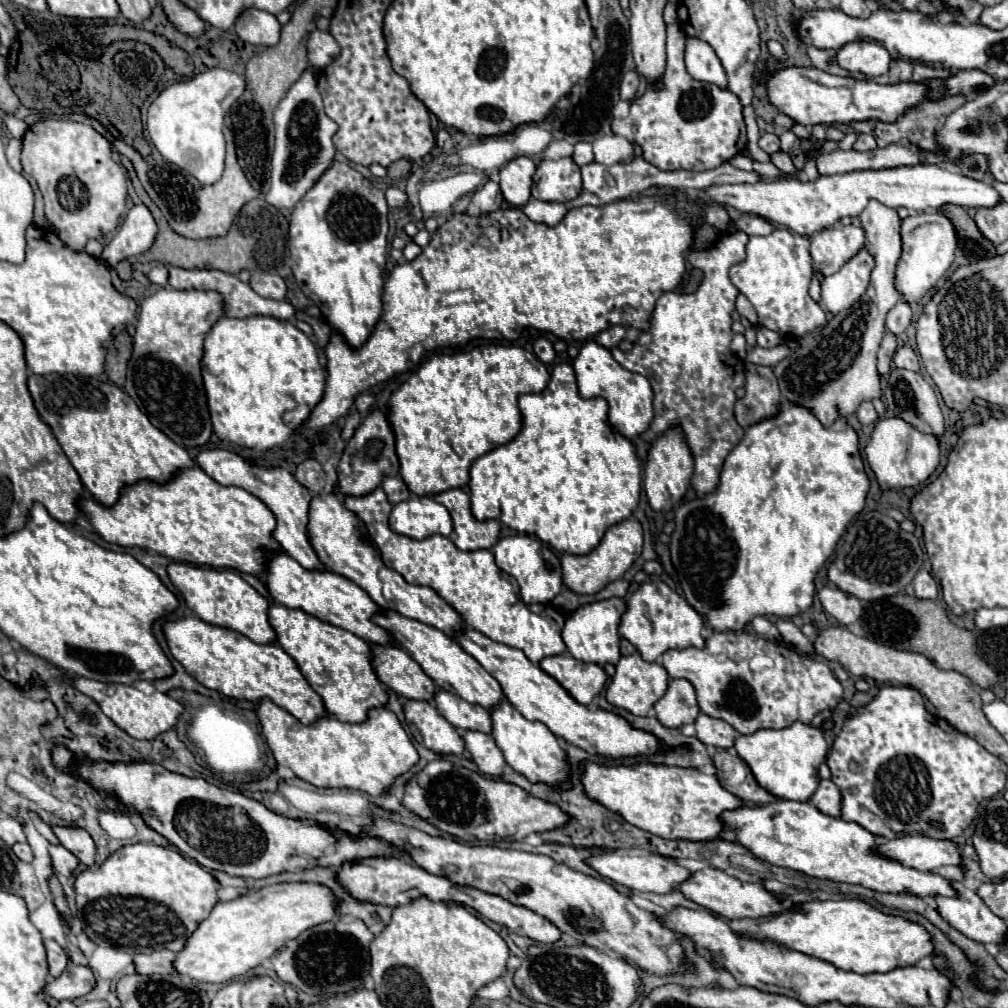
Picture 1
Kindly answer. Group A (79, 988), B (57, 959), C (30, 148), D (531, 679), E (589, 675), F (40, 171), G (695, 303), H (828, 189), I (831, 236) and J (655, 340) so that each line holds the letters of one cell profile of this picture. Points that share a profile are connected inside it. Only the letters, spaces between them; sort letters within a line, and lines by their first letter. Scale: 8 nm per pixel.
A
B
C F
D
E
G J
H
I

